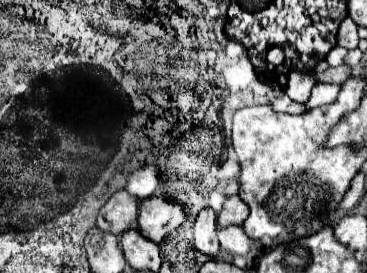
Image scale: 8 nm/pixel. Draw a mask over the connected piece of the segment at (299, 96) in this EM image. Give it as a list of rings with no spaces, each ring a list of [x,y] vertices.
[[[291,72],[287,86],[285,86],[285,94],[293,100],[293,102],[301,102],[305,104],[309,100],[309,94],[313,90],[313,86],[317,84],[317,78],[313,74],[307,72]]]

